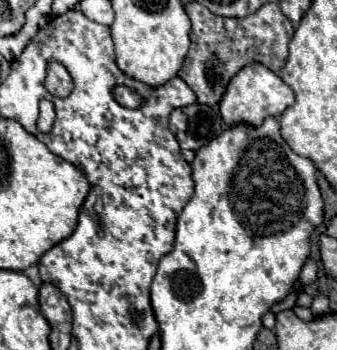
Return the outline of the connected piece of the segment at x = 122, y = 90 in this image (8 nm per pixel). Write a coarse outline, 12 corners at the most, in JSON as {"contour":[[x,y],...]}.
{"contour":[[127,86],[115,88],[115,100],[127,108],[141,104]]}

